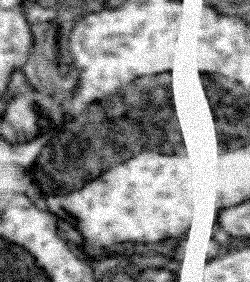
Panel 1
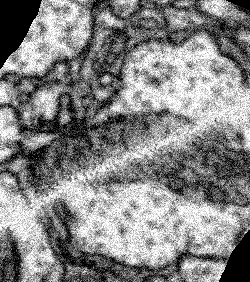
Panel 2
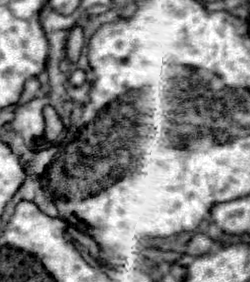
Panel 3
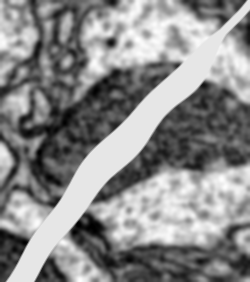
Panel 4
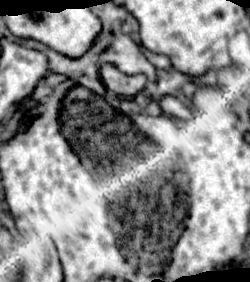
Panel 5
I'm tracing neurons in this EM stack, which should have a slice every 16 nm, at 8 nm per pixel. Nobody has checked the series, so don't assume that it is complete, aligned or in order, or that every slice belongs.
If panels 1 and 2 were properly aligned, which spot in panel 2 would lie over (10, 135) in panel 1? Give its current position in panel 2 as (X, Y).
(28, 116)

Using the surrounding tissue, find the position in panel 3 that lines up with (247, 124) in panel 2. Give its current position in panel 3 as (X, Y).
(222, 60)

